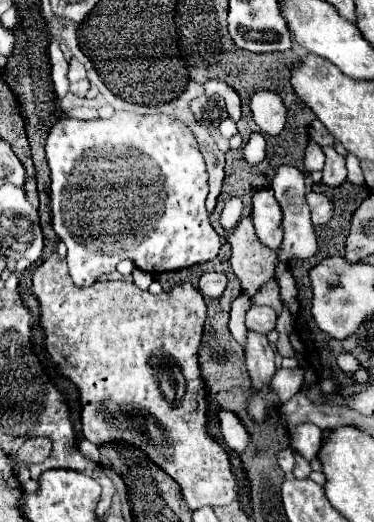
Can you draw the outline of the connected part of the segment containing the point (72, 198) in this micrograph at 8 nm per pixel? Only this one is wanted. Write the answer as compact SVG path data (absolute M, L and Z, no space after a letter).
M116 112L108 120L68 120L62 118L58 120L46 138L46 160L50 166L50 214L52 214L52 230L58 234L58 238L66 244L68 248L68 268L70 276L78 286L90 286L96 282L100 274L108 274L116 268L120 260L132 260L134 266L142 272L150 274L160 274L160 272L170 272L170 270L180 270L188 268L192 264L208 262L218 254L218 234L208 222L208 212L204 206L204 200L208 196L208 174L204 172L204 158L198 156L198 144L192 132L176 118L166 116L166 114L136 114L136 112Z

